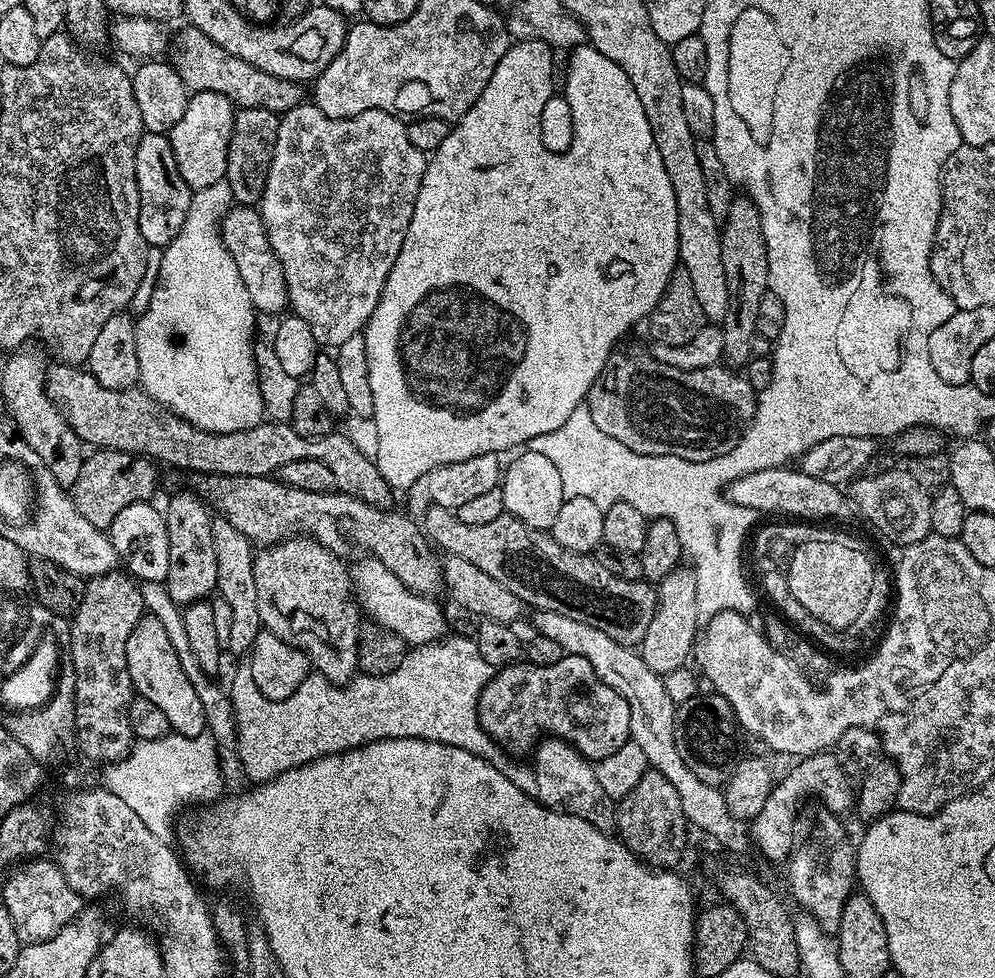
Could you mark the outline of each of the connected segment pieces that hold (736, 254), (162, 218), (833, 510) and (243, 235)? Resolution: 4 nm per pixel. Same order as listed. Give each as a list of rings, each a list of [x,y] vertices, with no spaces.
[[[747,198],[733,199],[730,214],[720,230],[722,242],[722,270],[726,270],[726,286],[730,289],[730,310],[722,322],[724,329],[723,363],[733,370],[747,365],[754,355],[752,339],[757,339],[756,319],[758,305],[768,291],[768,251],[766,238],[762,234],[762,218],[758,206]]]
[[[145,131],[138,142],[138,154],[134,154],[134,174],[138,178],[138,230],[153,249],[162,250],[182,230],[188,220],[193,189],[186,186],[182,174],[178,174],[178,162],[174,162],[174,150],[163,132]]]
[[[781,466],[758,470],[754,474],[738,476],[726,489],[726,495],[732,503],[746,506],[752,512],[777,512],[780,518],[795,518],[801,522],[824,522],[831,516],[840,516],[850,508],[837,485],[822,482],[822,478],[810,478],[810,474],[800,471],[796,466]]]
[[[233,206],[222,217],[222,235],[224,245],[234,258],[238,270],[242,274],[242,282],[246,282],[246,290],[250,290],[252,304],[257,313],[266,315],[280,314],[289,307],[286,278],[274,250],[270,246],[270,238],[266,234],[266,226],[262,222],[259,211],[252,206]]]

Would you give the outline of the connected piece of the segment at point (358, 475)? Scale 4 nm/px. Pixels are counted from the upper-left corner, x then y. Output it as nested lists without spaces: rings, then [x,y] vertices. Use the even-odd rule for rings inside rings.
[[[56,362],[53,365],[53,368],[51,365],[46,372],[48,394],[56,407],[60,409],[60,413],[68,420],[74,434],[78,434],[81,442],[93,449],[113,448],[123,452],[132,452],[136,456],[155,458],[161,465],[164,463],[172,468],[185,468],[188,472],[200,472],[201,477],[272,476],[279,473],[281,468],[290,466],[290,462],[302,462],[302,458],[314,458],[332,471],[337,489],[347,496],[353,496],[367,504],[377,504],[380,508],[389,507],[393,503],[391,500],[394,490],[388,485],[386,478],[382,478],[375,459],[369,453],[367,456],[350,437],[343,436],[340,430],[334,430],[317,440],[298,434],[298,430],[294,430],[288,422],[261,422],[253,428],[230,434],[207,432],[186,422],[181,416],[159,404],[150,393],[139,386],[126,390],[106,390],[106,386],[102,386],[94,378],[94,374],[88,372],[87,367],[63,362]]]

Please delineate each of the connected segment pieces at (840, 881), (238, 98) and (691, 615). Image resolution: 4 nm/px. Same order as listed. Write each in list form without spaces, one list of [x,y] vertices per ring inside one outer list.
[[[820,810],[816,829],[805,844],[797,843],[787,861],[788,888],[807,915],[813,916],[823,932],[835,934],[842,922],[842,906],[857,887],[856,844],[840,825],[841,817],[835,812]]]
[[[191,26],[185,27],[185,32],[174,40],[174,52],[176,48],[176,60],[174,67],[179,72],[184,85],[189,93],[213,92],[230,98],[237,109],[261,108],[277,114],[289,112],[294,106],[298,106],[305,99],[301,85],[294,80],[279,80],[266,70],[258,70],[258,66],[250,66],[250,62],[242,62],[234,54],[222,50],[218,42],[210,42],[202,30]]]
[[[677,567],[667,578],[659,581],[656,588],[656,606],[656,613],[640,640],[638,651],[646,666],[650,666],[650,670],[661,674],[676,672],[687,660],[689,663],[698,639],[698,629],[702,624],[694,578],[687,567]]]

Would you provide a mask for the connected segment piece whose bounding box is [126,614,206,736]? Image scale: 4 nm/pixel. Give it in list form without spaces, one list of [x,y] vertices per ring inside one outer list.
[[[145,614],[140,617],[138,626],[130,630],[130,639],[126,642],[126,670],[130,670],[133,689],[166,714],[166,722],[173,733],[194,736],[205,732],[202,702],[198,702],[198,694],[194,694],[194,686],[190,678],[186,678],[186,670],[182,670],[182,662],[178,662],[178,654],[174,654],[174,646],[158,618]]]

